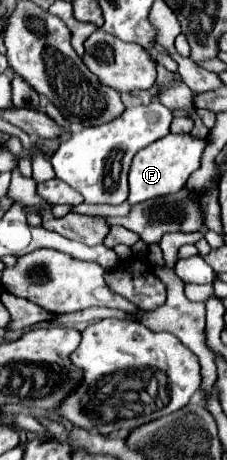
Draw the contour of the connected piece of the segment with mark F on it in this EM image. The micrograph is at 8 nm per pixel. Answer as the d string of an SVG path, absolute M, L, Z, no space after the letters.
M169 133L167 137L147 145L141 149L131 163L129 169L129 203L137 205L153 197L163 197L163 195L173 195L181 191L189 179L189 175L199 167L201 153L205 147L205 139L193 139L191 135L173 135Z

